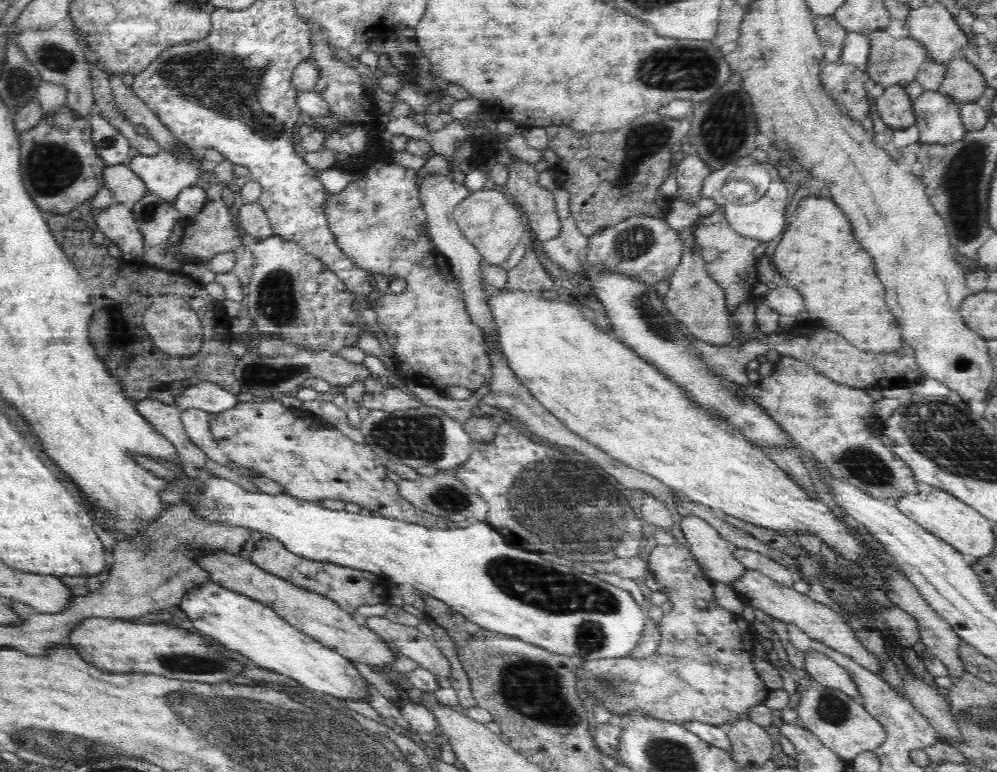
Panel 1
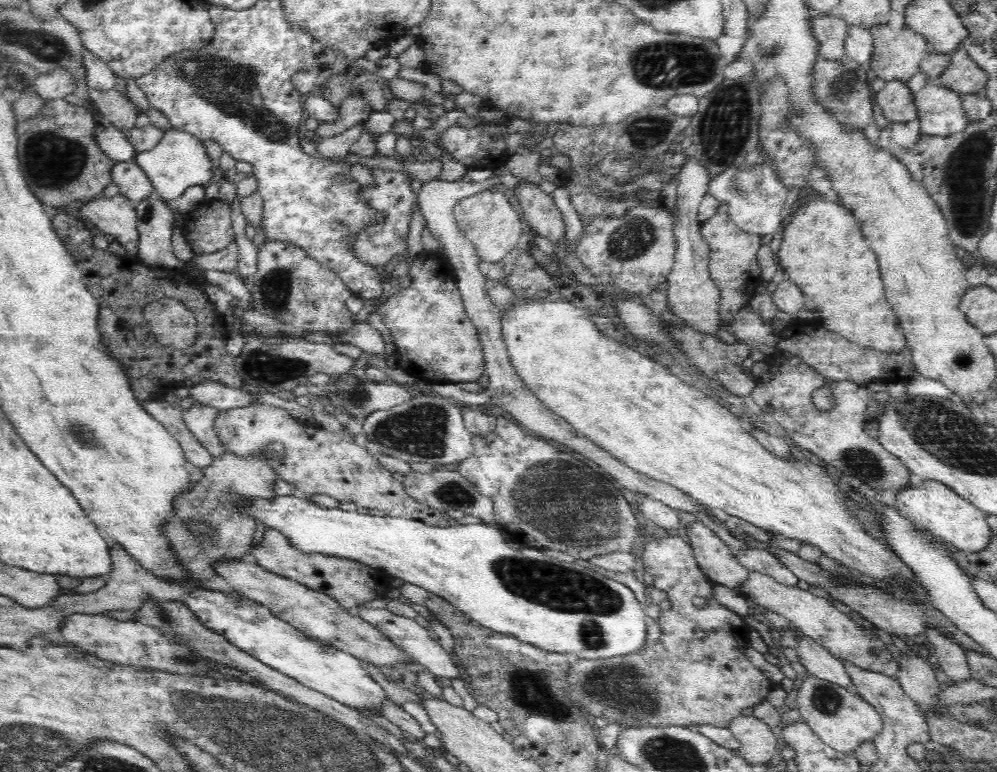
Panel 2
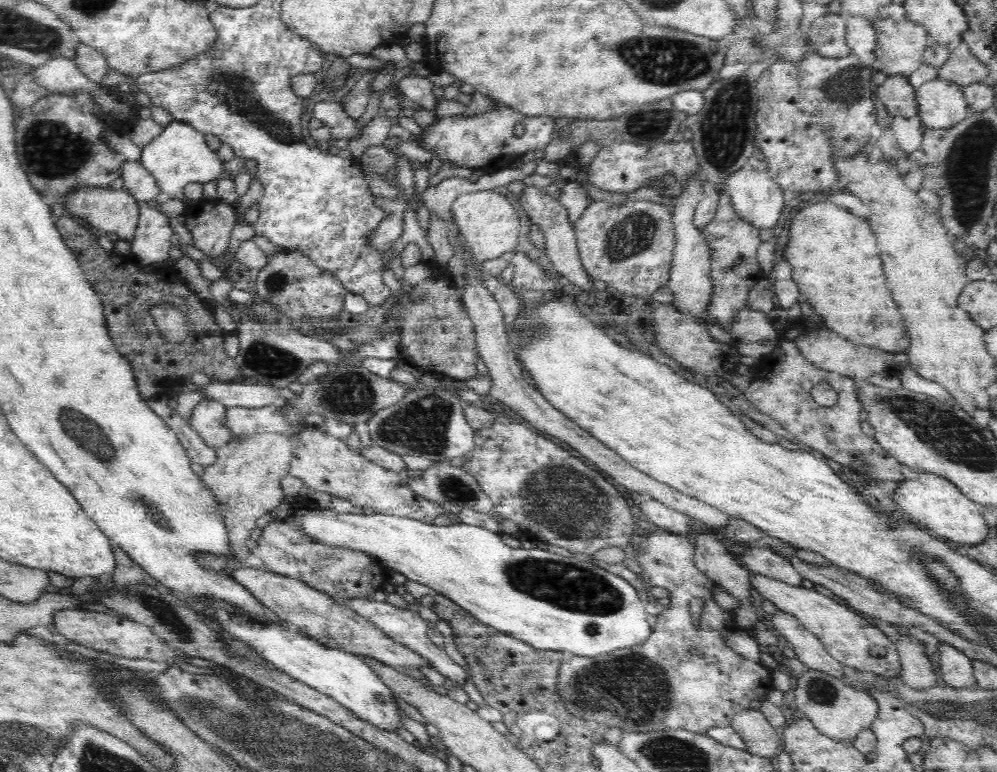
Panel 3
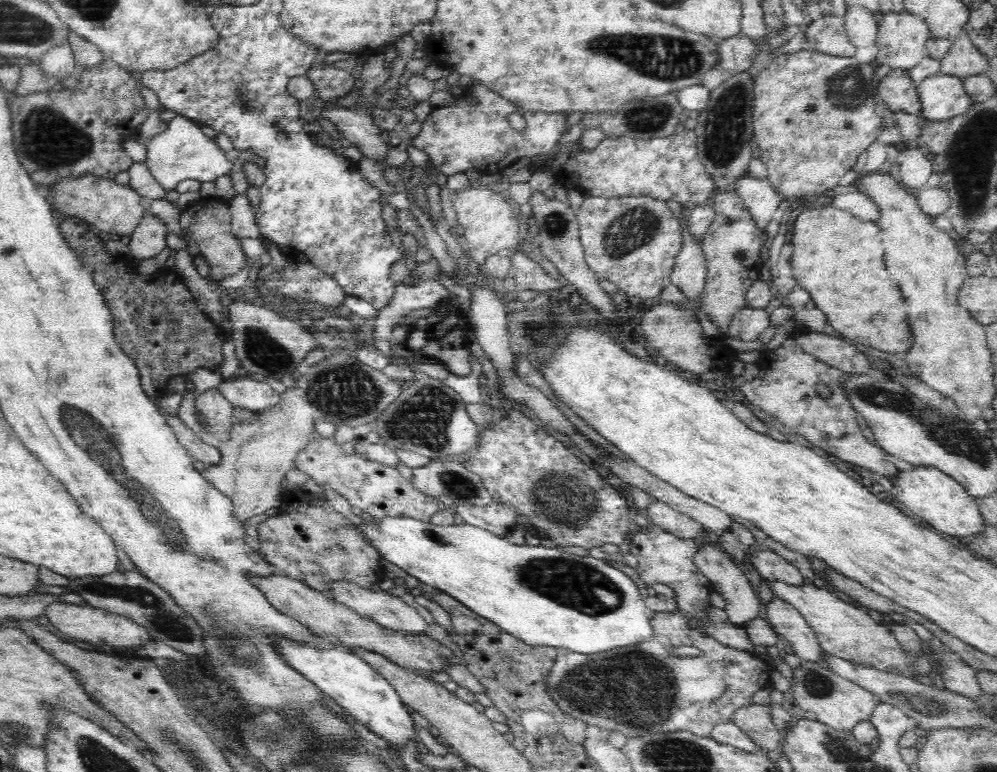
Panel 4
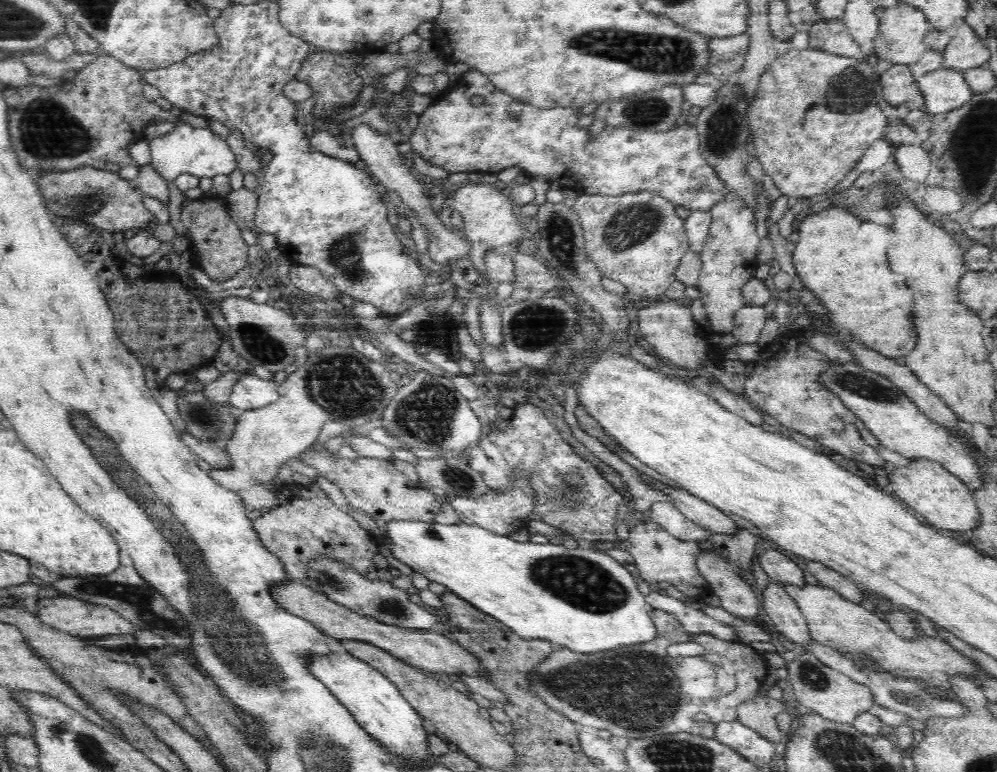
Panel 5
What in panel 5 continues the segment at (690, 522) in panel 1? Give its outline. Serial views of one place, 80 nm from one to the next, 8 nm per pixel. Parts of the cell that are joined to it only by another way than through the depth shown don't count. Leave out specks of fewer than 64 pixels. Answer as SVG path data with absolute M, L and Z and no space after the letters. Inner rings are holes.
M711 551L703 552L697 560L697 569L708 582L709 591L720 599L721 607L738 618L761 615L762 606L751 587L739 576L732 563Z

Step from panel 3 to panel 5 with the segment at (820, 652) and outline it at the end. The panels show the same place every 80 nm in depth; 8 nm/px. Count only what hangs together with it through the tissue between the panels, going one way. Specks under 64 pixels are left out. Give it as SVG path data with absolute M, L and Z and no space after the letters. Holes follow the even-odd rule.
M770 582L762 590L762 615L767 622L773 623L776 630L789 640L802 645L810 637L806 621L797 606L780 582Z

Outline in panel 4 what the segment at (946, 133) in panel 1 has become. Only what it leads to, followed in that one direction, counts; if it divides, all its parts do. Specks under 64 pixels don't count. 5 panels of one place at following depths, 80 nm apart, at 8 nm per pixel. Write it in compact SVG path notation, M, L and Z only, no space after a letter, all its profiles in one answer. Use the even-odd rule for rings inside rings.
M936 73L917 84L922 103L920 115L930 120L948 119L971 105L965 82L958 74Z

